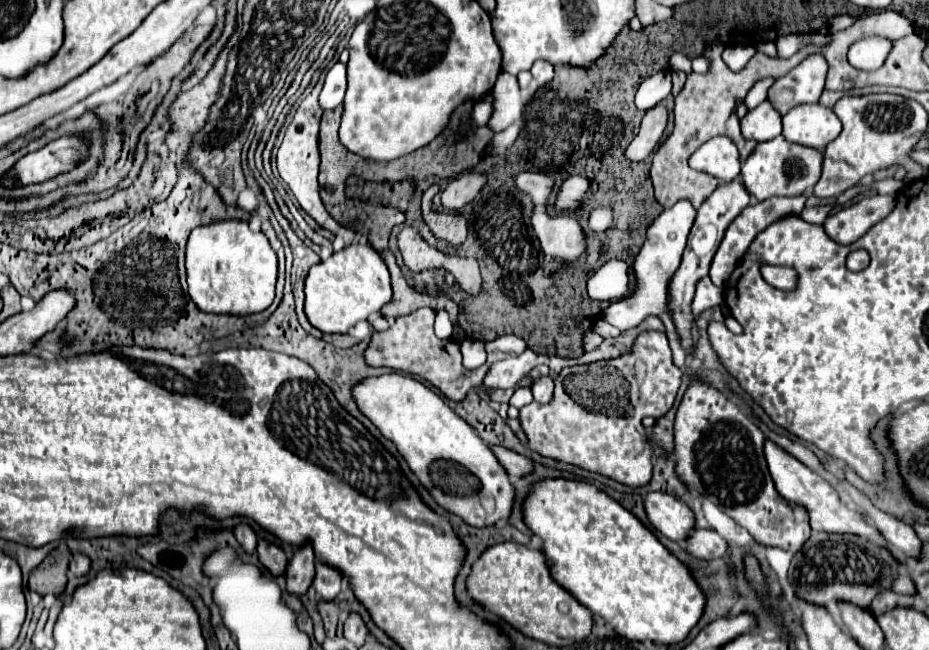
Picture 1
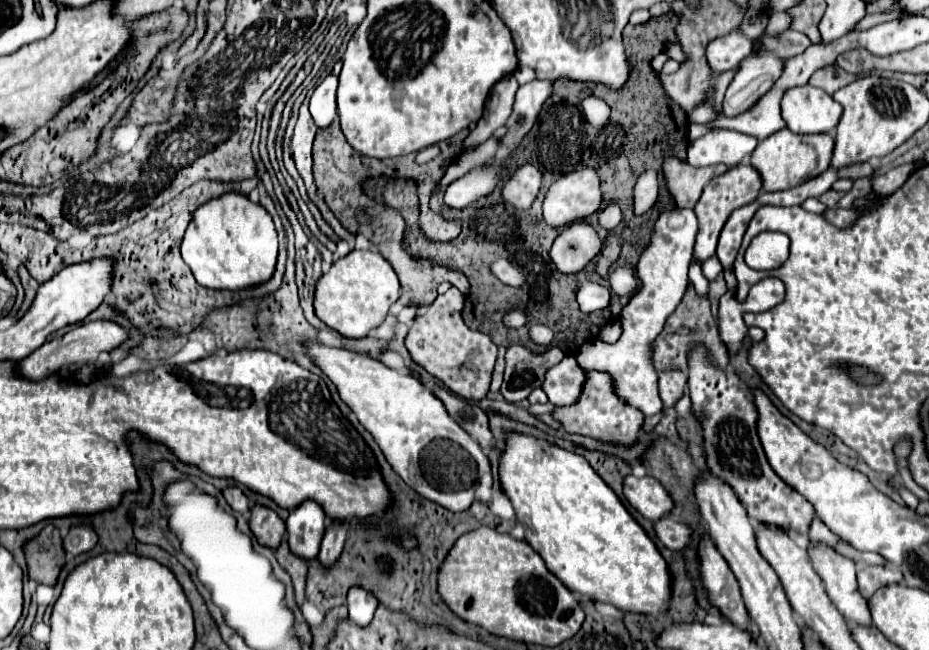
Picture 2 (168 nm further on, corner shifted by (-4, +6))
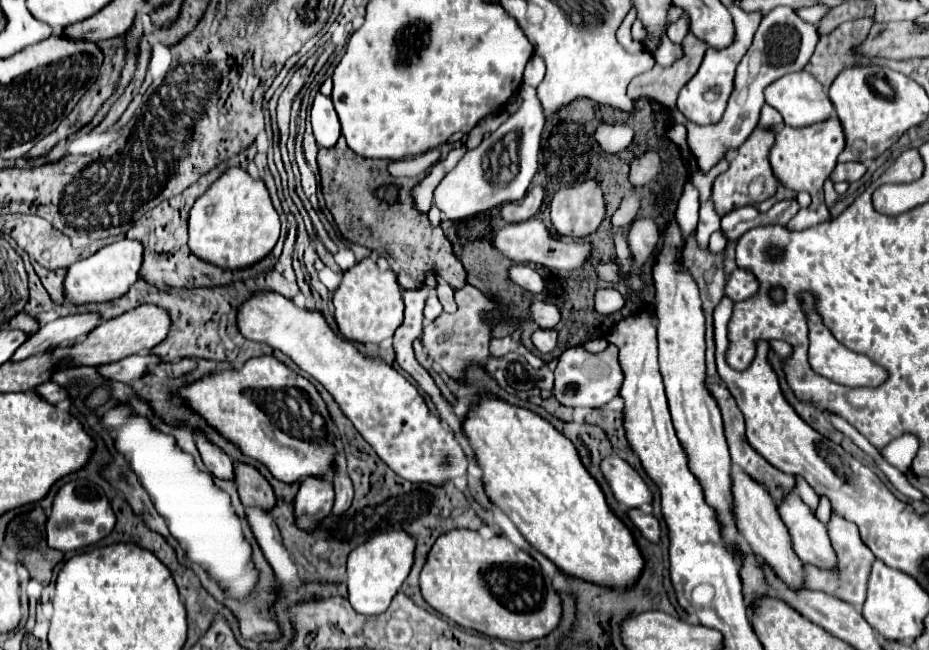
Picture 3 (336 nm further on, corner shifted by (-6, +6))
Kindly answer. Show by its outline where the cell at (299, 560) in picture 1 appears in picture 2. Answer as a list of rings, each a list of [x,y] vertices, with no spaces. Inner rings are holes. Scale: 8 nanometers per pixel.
[[[304,501],[302,505],[290,509],[290,517],[286,519],[290,549],[304,559],[318,557],[324,527],[326,513],[316,501]]]

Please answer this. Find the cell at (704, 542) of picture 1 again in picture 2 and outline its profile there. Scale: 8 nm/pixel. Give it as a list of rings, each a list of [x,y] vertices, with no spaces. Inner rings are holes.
[[[670,515],[662,517],[658,523],[654,523],[654,531],[656,531],[656,537],[668,549],[680,551],[690,543],[690,529],[686,525],[682,525],[682,523],[676,523]]]

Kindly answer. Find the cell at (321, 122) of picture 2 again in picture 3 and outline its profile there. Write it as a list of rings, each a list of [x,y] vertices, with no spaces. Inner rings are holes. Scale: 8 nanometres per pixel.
[[[322,93],[316,95],[310,117],[312,117],[312,129],[318,145],[320,147],[336,145],[340,137],[340,121],[336,117],[332,99],[328,95],[322,95]]]

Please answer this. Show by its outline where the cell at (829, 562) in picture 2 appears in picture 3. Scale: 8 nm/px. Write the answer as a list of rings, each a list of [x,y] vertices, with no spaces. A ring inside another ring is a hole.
[[[792,491],[792,495],[788,495],[782,501],[778,513],[782,515],[782,521],[790,531],[792,547],[796,549],[796,555],[804,563],[810,563],[818,569],[834,571],[838,559],[830,543],[828,529],[816,519],[816,515],[808,509],[808,505],[800,501],[796,491]]]

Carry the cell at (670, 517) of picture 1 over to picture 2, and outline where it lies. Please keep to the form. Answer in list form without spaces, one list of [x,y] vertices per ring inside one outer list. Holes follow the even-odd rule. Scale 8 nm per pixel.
[[[626,475],[622,481],[622,491],[628,503],[646,519],[658,521],[672,509],[672,499],[666,495],[664,487],[650,475],[644,477],[634,477]],[[646,483],[646,485],[642,485]]]

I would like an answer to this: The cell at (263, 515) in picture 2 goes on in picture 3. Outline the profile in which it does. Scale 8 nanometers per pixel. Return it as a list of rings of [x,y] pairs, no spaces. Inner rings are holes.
[[[240,465],[236,469],[236,483],[244,507],[258,507],[262,511],[268,511],[276,505],[276,497],[270,483],[254,467]]]

